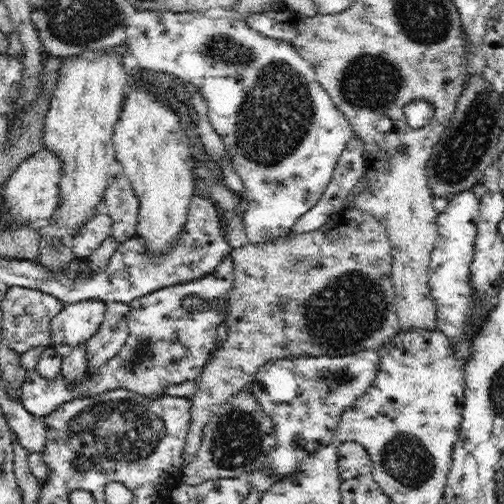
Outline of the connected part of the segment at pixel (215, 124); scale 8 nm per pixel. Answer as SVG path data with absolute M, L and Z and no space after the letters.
M131 10L125 25L128 53L136 58L138 67L182 78L204 95L210 124L222 137L227 158L245 188L249 209L242 223L248 242L258 244L284 237L296 220L320 200L338 159L354 136L348 118L316 80L312 65L289 42L268 38L242 19Z

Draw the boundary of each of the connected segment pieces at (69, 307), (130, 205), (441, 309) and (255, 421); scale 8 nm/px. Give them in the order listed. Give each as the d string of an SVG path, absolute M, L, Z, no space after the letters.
M85 300L65 304L50 322L50 347L66 344L72 348L85 344L97 334L105 316L106 305L101 300Z
M126 176L112 179L103 194L109 217L113 220L111 236L119 243L137 236L138 197Z
M464 190L451 196L446 208L437 216L438 238L429 264L430 294L436 303L436 328L452 341L464 339L474 329L470 323L472 316L490 311L476 295L470 280L480 205L480 199L472 191Z
M250 389L236 393L214 410L213 416L204 426L198 453L190 463L184 465L181 483L197 486L206 480L237 478L264 466L266 456L277 441L275 424L262 411Z

